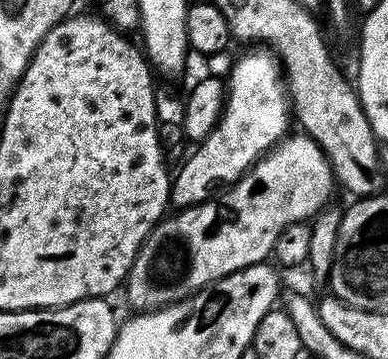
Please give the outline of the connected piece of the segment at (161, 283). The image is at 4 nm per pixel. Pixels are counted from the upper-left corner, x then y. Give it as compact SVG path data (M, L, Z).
M284 136L266 155L259 158L220 201L204 199L188 204L180 213L172 212L151 230L137 251L131 270L127 273L125 290L127 301L135 311L154 311L172 305L174 301L183 301L192 297L201 289L220 281L239 269L266 262L272 256L277 235L286 225L307 223L328 208L331 192L337 189L335 174L331 172L331 163L326 153L312 137Z

